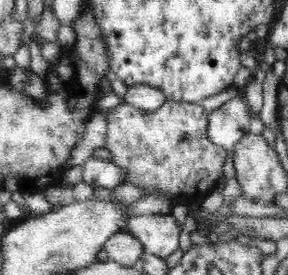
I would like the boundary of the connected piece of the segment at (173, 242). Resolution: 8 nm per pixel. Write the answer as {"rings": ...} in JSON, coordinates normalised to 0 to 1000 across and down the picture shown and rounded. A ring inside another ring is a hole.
{"rings":[[[594,775],[448,785],[424,840],[462,851],[497,887],[503,916],[559,942],[622,898],[628,829]]]}

